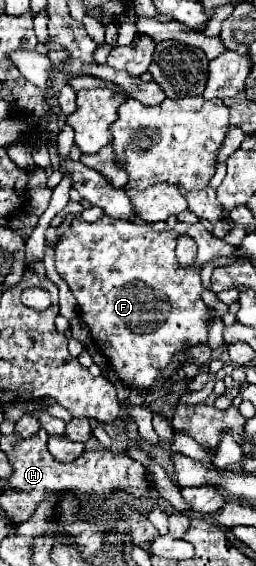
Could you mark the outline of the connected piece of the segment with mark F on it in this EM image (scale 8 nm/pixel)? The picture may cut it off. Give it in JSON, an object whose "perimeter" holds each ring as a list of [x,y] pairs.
{"perimeter":[[[106,215],[98,219],[98,223],[74,221],[56,245],[56,271],[74,293],[82,323],[88,325],[94,343],[106,355],[108,363],[114,367],[120,381],[130,389],[150,389],[158,375],[168,367],[176,351],[184,347],[184,343],[196,345],[208,339],[208,325],[204,321],[204,317],[208,315],[208,305],[204,305],[204,301],[200,299],[200,275],[196,275],[196,271],[192,269],[182,269],[174,253],[176,239],[180,235],[188,235],[196,241],[196,267],[216,257],[232,257],[236,249],[228,245],[224,239],[218,239],[210,231],[206,231],[202,223],[180,223],[172,231],[158,233],[146,223],[134,225],[130,221],[112,219]]]}

